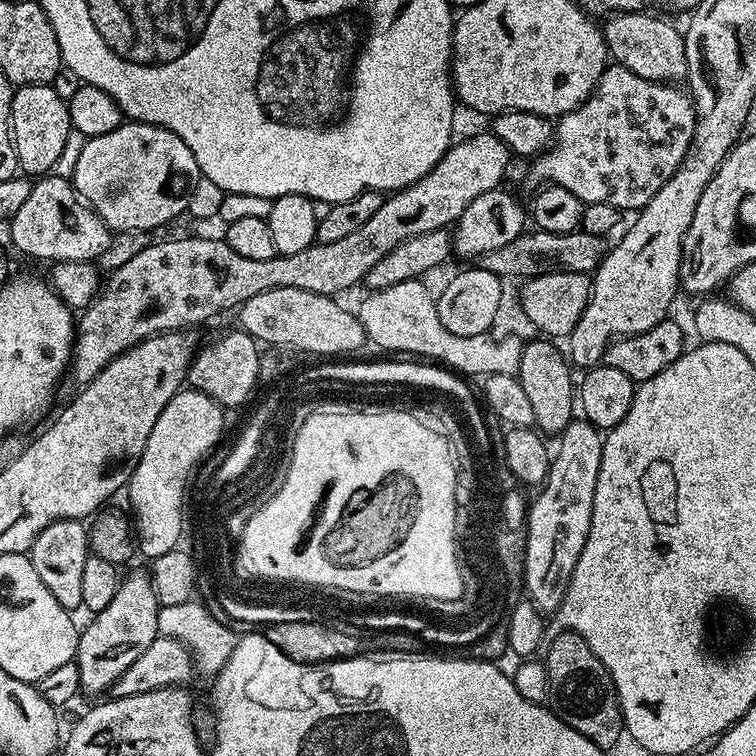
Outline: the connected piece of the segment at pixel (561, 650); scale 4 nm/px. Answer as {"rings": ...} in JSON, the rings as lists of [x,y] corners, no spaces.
{"rings":[[[571,630],[558,634],[554,642],[550,642],[549,652],[543,657],[542,663],[548,671],[548,691],[551,699],[556,699],[554,708],[566,722],[582,738],[590,738],[599,748],[611,750],[625,735],[624,715],[620,712],[620,699],[616,693],[614,682],[598,662],[594,650],[586,646],[580,635]]]}

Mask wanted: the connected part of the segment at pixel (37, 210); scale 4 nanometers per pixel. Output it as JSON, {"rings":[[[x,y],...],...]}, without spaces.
{"rings":[[[45,174],[35,181],[30,198],[10,221],[12,244],[24,256],[38,256],[47,262],[61,260],[99,261],[114,235],[106,222],[81,200],[71,179],[59,174]]]}

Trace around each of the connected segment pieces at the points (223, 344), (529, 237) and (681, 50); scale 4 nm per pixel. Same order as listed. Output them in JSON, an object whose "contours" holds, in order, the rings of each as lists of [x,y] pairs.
{"contours":[[[[236,330],[221,340],[216,340],[204,353],[197,355],[188,370],[187,383],[193,389],[205,392],[225,409],[236,408],[244,404],[258,388],[259,360],[261,349],[258,341],[250,333]]],[[[539,230],[525,231],[524,235],[514,238],[514,242],[506,242],[499,250],[490,250],[490,254],[482,254],[478,258],[479,267],[490,270],[490,274],[507,278],[507,276],[541,276],[551,272],[586,272],[595,273],[596,267],[608,253],[609,241],[598,234],[586,234],[577,230],[570,234],[550,234]]],[[[645,11],[613,13],[603,23],[602,31],[613,61],[633,71],[640,78],[659,84],[672,84],[687,77],[684,33],[670,21]]]]}

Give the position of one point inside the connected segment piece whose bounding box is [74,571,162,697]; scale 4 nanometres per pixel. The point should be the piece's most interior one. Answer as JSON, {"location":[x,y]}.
{"location":[115,638]}

